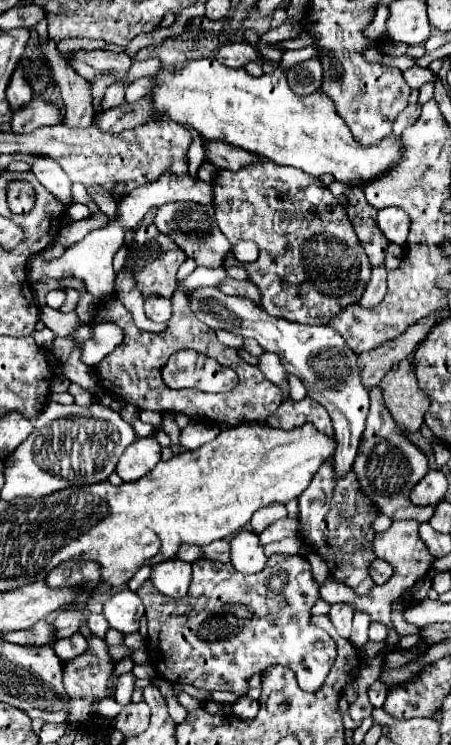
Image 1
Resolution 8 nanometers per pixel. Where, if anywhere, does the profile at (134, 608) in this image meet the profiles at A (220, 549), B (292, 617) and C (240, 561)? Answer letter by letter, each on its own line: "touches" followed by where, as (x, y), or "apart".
A: apart
B: touches (141, 602)
C: apart

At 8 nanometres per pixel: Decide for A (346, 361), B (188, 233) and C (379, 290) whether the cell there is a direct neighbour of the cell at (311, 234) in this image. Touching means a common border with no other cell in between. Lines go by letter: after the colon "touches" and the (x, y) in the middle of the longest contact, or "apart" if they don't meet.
A: touches (287, 318)
B: touches (219, 227)
C: touches (366, 284)

